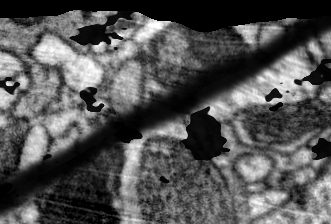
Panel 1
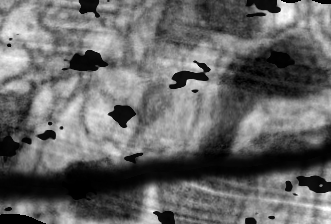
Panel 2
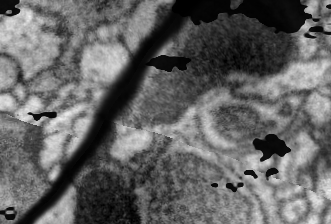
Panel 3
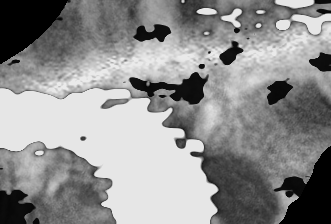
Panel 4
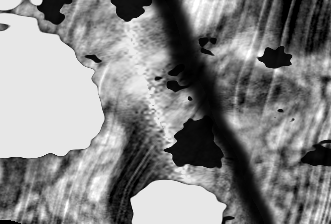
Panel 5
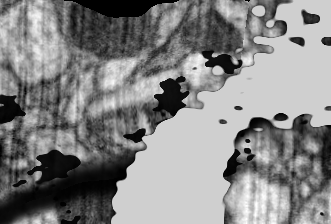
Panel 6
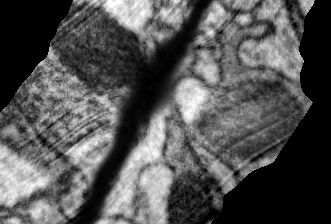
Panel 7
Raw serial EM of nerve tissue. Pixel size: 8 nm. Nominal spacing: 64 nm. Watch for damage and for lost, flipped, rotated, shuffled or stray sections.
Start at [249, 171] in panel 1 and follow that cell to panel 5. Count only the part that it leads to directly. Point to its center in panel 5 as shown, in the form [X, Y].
[276, 140]

